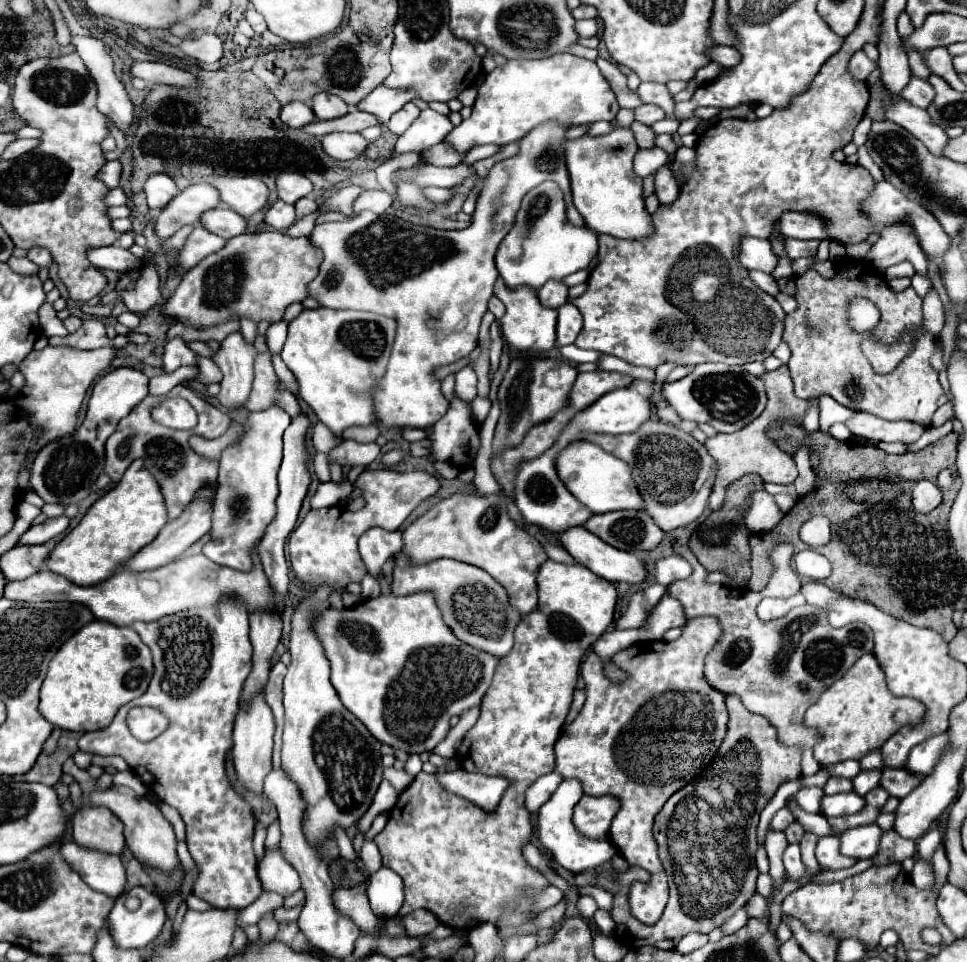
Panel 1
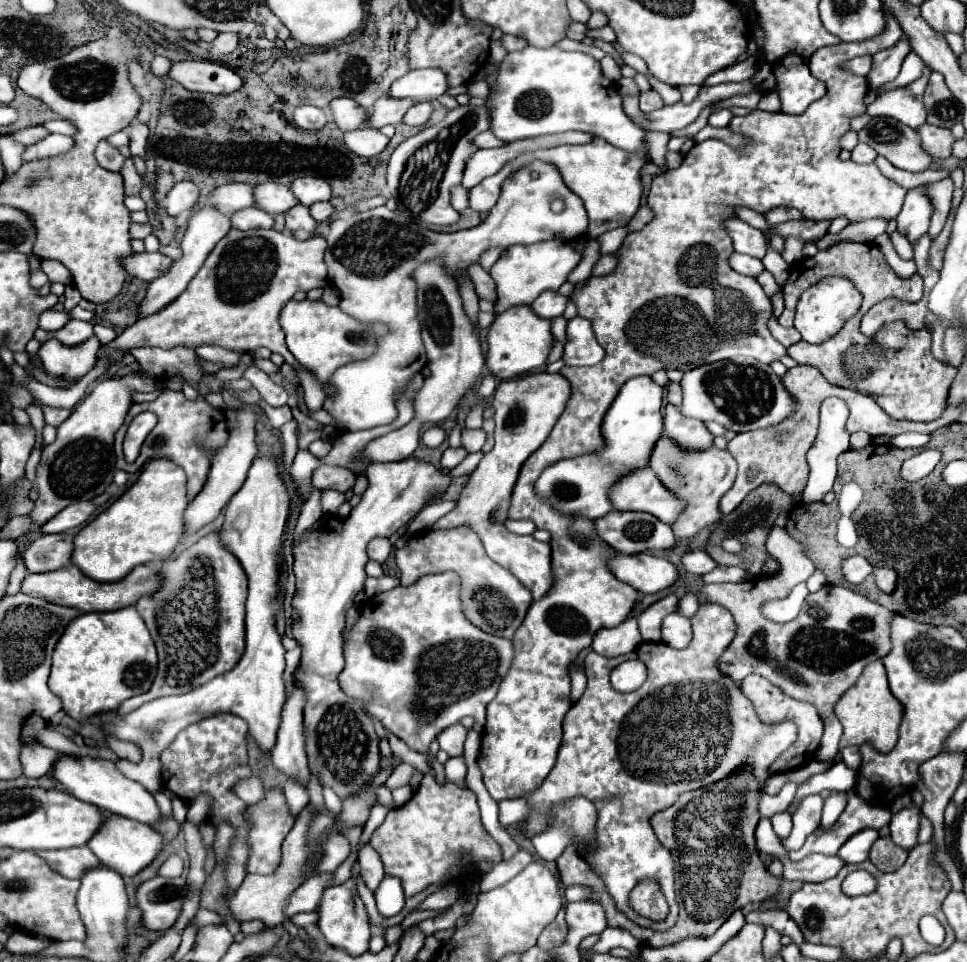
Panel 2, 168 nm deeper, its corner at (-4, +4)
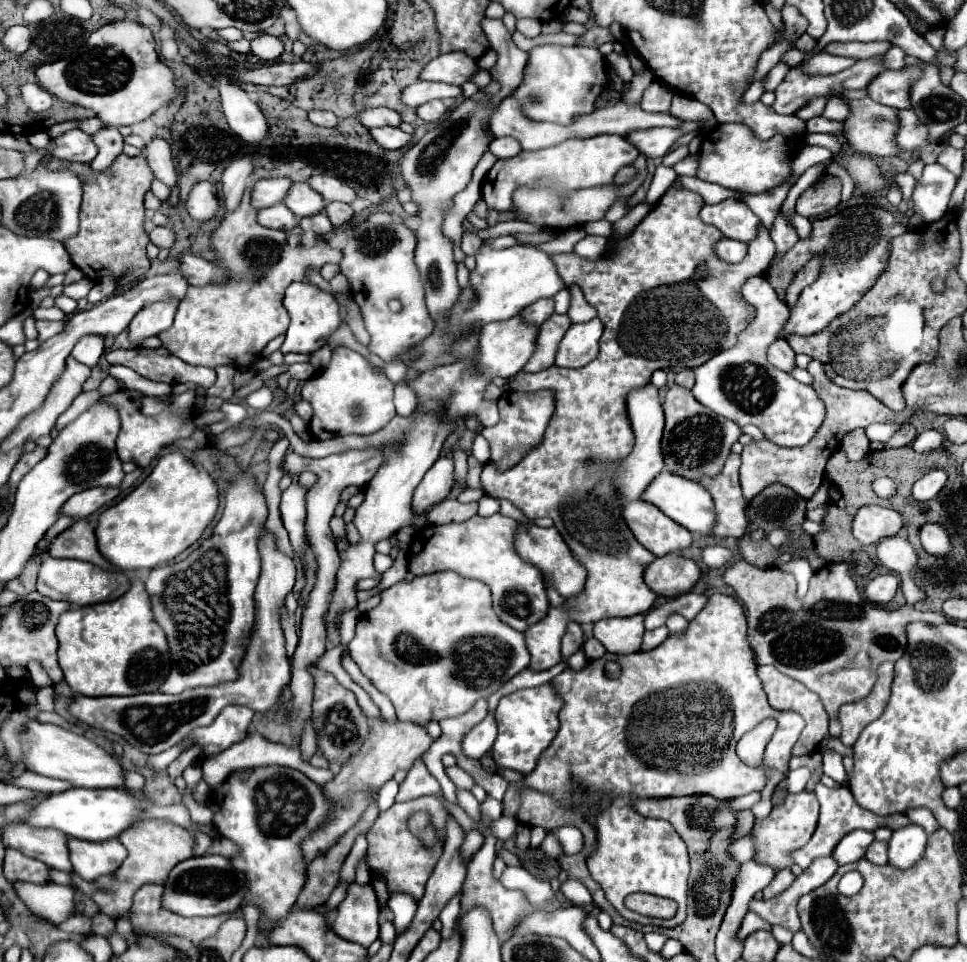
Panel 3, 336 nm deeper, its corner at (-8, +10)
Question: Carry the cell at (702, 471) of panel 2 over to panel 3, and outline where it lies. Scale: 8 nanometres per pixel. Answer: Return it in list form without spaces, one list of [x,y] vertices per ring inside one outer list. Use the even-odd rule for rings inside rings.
[[[732,453],[718,477],[714,479],[706,477],[700,481],[710,491],[716,503],[718,521],[714,527],[714,535],[718,537],[742,539],[748,529],[748,517],[746,517],[748,501],[744,499],[738,483],[738,469],[740,469],[740,455]]]

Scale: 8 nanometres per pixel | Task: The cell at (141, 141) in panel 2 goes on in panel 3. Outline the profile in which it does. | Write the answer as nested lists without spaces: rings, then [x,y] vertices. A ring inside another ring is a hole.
[[[152,139],[146,145],[144,155],[146,155],[148,165],[154,171],[156,179],[162,181],[164,185],[168,185],[170,189],[174,189],[178,183],[178,171],[176,171],[174,161],[172,161],[170,145],[164,139]]]

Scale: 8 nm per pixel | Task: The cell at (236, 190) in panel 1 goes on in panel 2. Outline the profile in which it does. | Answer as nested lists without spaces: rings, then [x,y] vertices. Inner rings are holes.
[[[262,183],[262,185],[254,185],[254,199],[256,199],[256,207],[276,215],[276,213],[286,213],[288,209],[292,209],[298,199],[292,195],[290,187],[282,185],[282,183]]]

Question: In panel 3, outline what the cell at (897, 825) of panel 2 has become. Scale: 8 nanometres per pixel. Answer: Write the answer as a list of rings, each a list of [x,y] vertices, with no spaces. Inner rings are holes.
[[[912,823],[908,827],[896,829],[888,841],[888,863],[898,869],[908,869],[918,863],[918,859],[922,859],[924,849],[926,833],[922,827]]]

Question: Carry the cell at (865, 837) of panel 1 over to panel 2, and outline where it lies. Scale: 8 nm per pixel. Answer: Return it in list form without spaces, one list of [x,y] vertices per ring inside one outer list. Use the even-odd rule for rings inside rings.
[[[862,829],[842,845],[838,855],[844,859],[844,863],[862,863],[868,859],[872,843],[876,839],[878,839],[876,829]]]

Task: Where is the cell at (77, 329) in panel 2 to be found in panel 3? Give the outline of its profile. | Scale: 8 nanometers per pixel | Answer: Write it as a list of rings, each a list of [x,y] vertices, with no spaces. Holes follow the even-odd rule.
[[[86,335],[78,341],[78,345],[72,351],[72,357],[78,359],[80,363],[94,367],[98,365],[98,359],[104,355],[104,339],[98,335]]]

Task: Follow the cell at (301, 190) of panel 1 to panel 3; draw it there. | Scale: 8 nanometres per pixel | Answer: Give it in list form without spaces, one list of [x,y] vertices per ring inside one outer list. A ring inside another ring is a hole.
[[[316,175],[308,179],[308,185],[314,187],[328,203],[330,201],[342,201],[342,203],[352,203],[356,199],[356,191],[352,187],[348,187],[346,183],[342,183],[336,177],[328,177],[328,175]]]

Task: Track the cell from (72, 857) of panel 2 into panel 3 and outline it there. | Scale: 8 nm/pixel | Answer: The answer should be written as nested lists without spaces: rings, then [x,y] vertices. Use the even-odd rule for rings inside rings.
[[[28,823],[6,825],[2,829],[2,843],[32,859],[40,859],[48,867],[60,871],[72,871],[72,863],[68,859],[68,845],[66,835],[54,829],[38,829],[28,827]]]

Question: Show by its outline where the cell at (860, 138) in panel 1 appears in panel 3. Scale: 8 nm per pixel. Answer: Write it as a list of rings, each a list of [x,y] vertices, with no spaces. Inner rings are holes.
[[[832,97],[830,103],[826,103],[826,107],[822,111],[822,117],[832,119],[832,121],[844,121],[848,115],[850,115],[850,109],[846,103],[842,103],[840,97]]]

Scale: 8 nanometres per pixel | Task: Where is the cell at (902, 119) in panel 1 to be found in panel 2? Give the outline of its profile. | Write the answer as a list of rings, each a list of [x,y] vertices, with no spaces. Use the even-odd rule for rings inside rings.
[[[926,67],[924,75],[912,85],[896,89],[896,91],[880,93],[876,101],[868,105],[868,115],[870,117],[892,117],[912,129],[922,127],[926,123],[926,107],[922,105],[922,93],[926,89],[930,73],[932,71]]]

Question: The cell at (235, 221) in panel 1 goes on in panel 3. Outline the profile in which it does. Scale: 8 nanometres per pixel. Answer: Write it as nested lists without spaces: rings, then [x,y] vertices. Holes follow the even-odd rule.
[[[274,205],[274,207],[266,207],[260,209],[258,213],[258,223],[270,229],[282,229],[282,231],[292,231],[294,227],[300,225],[300,217],[290,213],[290,209],[286,205]]]

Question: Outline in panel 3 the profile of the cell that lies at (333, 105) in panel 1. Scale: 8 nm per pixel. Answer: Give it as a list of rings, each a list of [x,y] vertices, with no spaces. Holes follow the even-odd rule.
[[[378,107],[378,109],[368,109],[364,113],[358,115],[358,121],[364,125],[364,127],[384,127],[384,125],[392,125],[392,127],[398,127],[402,123],[400,115],[394,111],[394,109],[386,109],[386,107]]]

